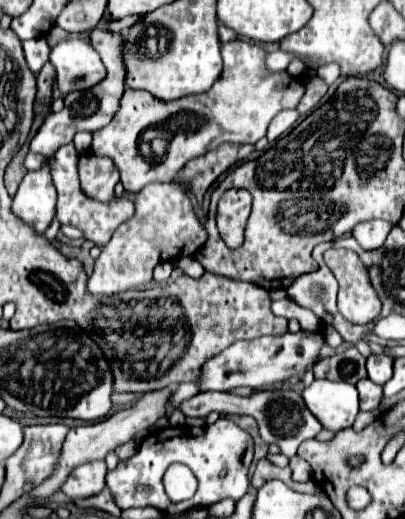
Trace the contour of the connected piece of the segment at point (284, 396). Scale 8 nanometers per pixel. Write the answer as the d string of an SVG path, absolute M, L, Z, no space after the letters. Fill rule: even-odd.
M281 387L281 389L269 389L269 391L257 391L251 397L239 397L233 393L219 393L219 391L211 391L211 393L197 393L195 397L183 401L179 405L179 409L187 415L187 417L205 417L211 411L217 411L221 415L251 415L257 419L259 429L261 429L261 437L267 443L277 443L281 453L287 457L293 457L297 447L301 445L301 441L317 437L317 433L321 431L321 423L311 415L311 411L305 407L305 403L301 401L301 395Z

